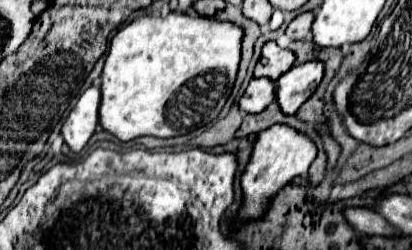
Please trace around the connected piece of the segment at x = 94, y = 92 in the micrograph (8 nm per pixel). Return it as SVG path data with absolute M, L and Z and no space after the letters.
M93 84L81 94L79 102L67 116L61 132L73 152L79 152L95 132L99 124L99 104L101 104L101 88Z

